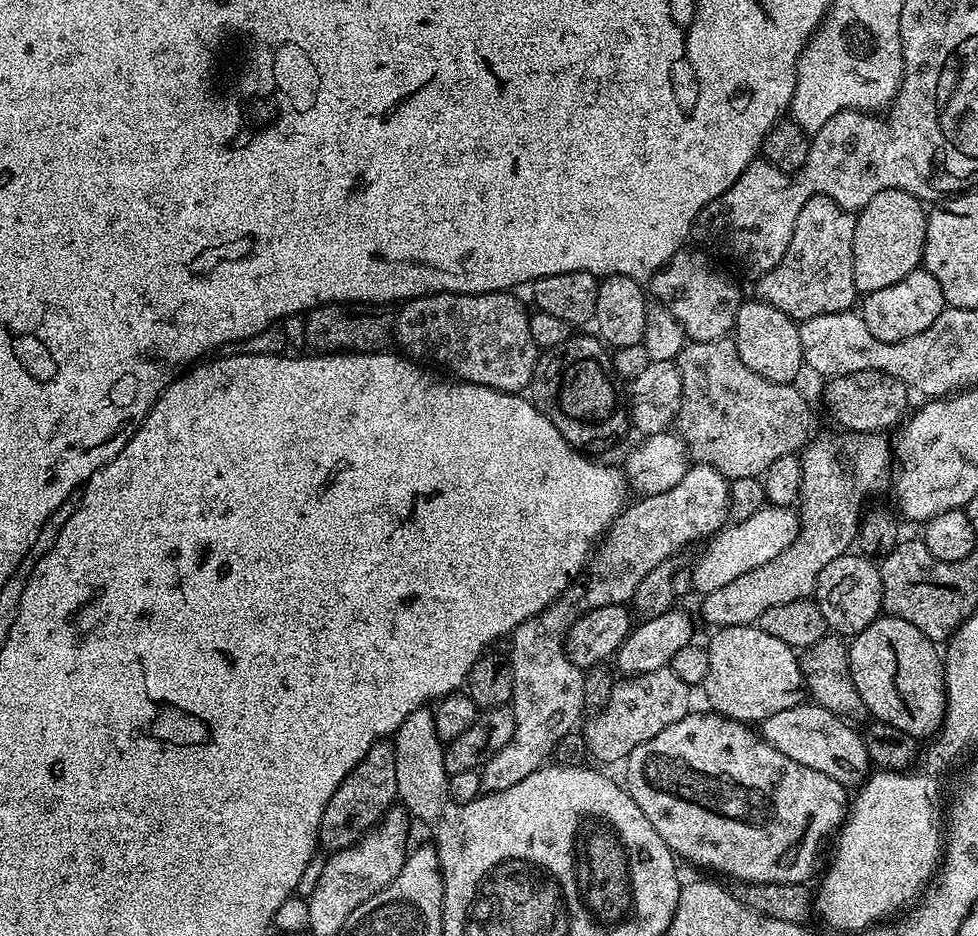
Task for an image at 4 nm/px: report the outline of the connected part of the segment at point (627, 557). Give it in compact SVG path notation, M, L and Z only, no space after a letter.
M693 463L686 470L682 482L678 482L678 486L670 486L670 490L662 490L662 494L645 496L637 501L637 504L629 503L612 523L611 528L604 533L582 575L573 580L549 608L522 622L512 632L510 659L514 674L514 694L510 707L516 723L514 738L510 738L510 742L502 751L494 754L494 758L490 758L490 762L486 762L483 768L479 769L480 783L485 793L501 792L513 788L518 782L522 782L522 778L530 778L534 770L543 768L549 763L558 742L562 742L562 738L566 738L566 734L570 734L581 723L580 715L586 712L585 673L578 666L574 666L574 662L570 662L568 651L564 649L569 626L590 610L615 604L627 605L634 590L638 590L638 582L642 582L642 578L646 578L646 574L650 574L654 566L679 557L679 552L695 540L704 542L715 536L729 523L732 489L728 477L716 470L712 464Z

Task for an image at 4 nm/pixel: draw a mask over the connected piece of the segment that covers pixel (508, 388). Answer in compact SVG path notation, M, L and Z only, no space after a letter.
M508 290L479 292L477 296L457 292L435 292L432 296L419 296L401 303L396 312L395 343L400 343L401 353L417 362L427 362L429 365L445 364L456 375L453 377L461 381L481 384L499 392L523 393L531 385L538 349L530 334L529 309L524 309L512 296L515 295Z

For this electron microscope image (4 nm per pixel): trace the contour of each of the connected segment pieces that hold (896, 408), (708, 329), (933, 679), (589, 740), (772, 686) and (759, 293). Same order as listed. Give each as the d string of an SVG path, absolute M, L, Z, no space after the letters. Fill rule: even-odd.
M858 370L854 374L831 377L825 384L828 385L824 388L824 400L829 412L840 423L841 429L850 432L887 433L887 428L895 429L909 411L910 389L898 378L882 374L882 370Z
M684 247L650 278L649 289L659 303L667 306L678 318L685 335L694 342L716 341L727 337L736 324L737 310L742 303L739 288L731 278L718 270L702 252Z
M881 614L876 617L876 621L870 626L866 626L866 630L856 633L851 637L848 644L848 673L850 678L854 682L854 690L858 690L858 694L862 698L864 708L866 712L872 715L873 721L881 720L886 722L890 726L898 726L898 730L902 730L906 734L915 736L917 738L932 738L940 731L940 725L944 722L944 712L948 708L948 695L946 694L946 682L944 681L944 661L941 653L936 653L937 645L930 638L926 638L926 634L922 634L922 630L918 630L918 626L910 626L910 622L906 622L902 618L897 616L889 616L887 614Z
M671 667L659 668L645 676L630 676L621 681L621 684L610 688L604 707L582 728L587 751L593 752L604 764L619 765L627 761L634 746L650 742L654 734L662 734L666 726L674 726L674 722L686 718L694 708L693 689L686 682L682 682L682 678L678 678L678 674L674 674Z
M750 624L721 628L711 634L712 641L707 641L706 644L710 670L706 672L702 685L704 696L708 699L707 707L711 711L727 716L729 720L759 722L770 718L770 714L778 714L778 710L790 710L790 706L801 703L805 699L804 671L800 668L797 649L786 646L786 642L781 642L779 638L766 634L766 630Z
M811 196L798 214L790 242L784 245L782 262L778 262L774 270L770 270L755 281L755 295L770 306L782 310L782 314L797 322L818 318L818 314L849 311L853 307L852 303L858 300L858 293L854 286L854 258L852 257L855 225L855 215L842 210L828 196Z

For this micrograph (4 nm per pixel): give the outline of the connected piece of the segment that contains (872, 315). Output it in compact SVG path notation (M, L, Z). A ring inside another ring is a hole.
M923 270L906 274L906 278L902 278L902 282L894 282L894 286L867 293L863 300L862 315L866 326L870 326L870 334L882 342L902 342L902 338L922 334L922 330L926 330L926 326L930 326L930 322L934 322L946 307L938 278Z

